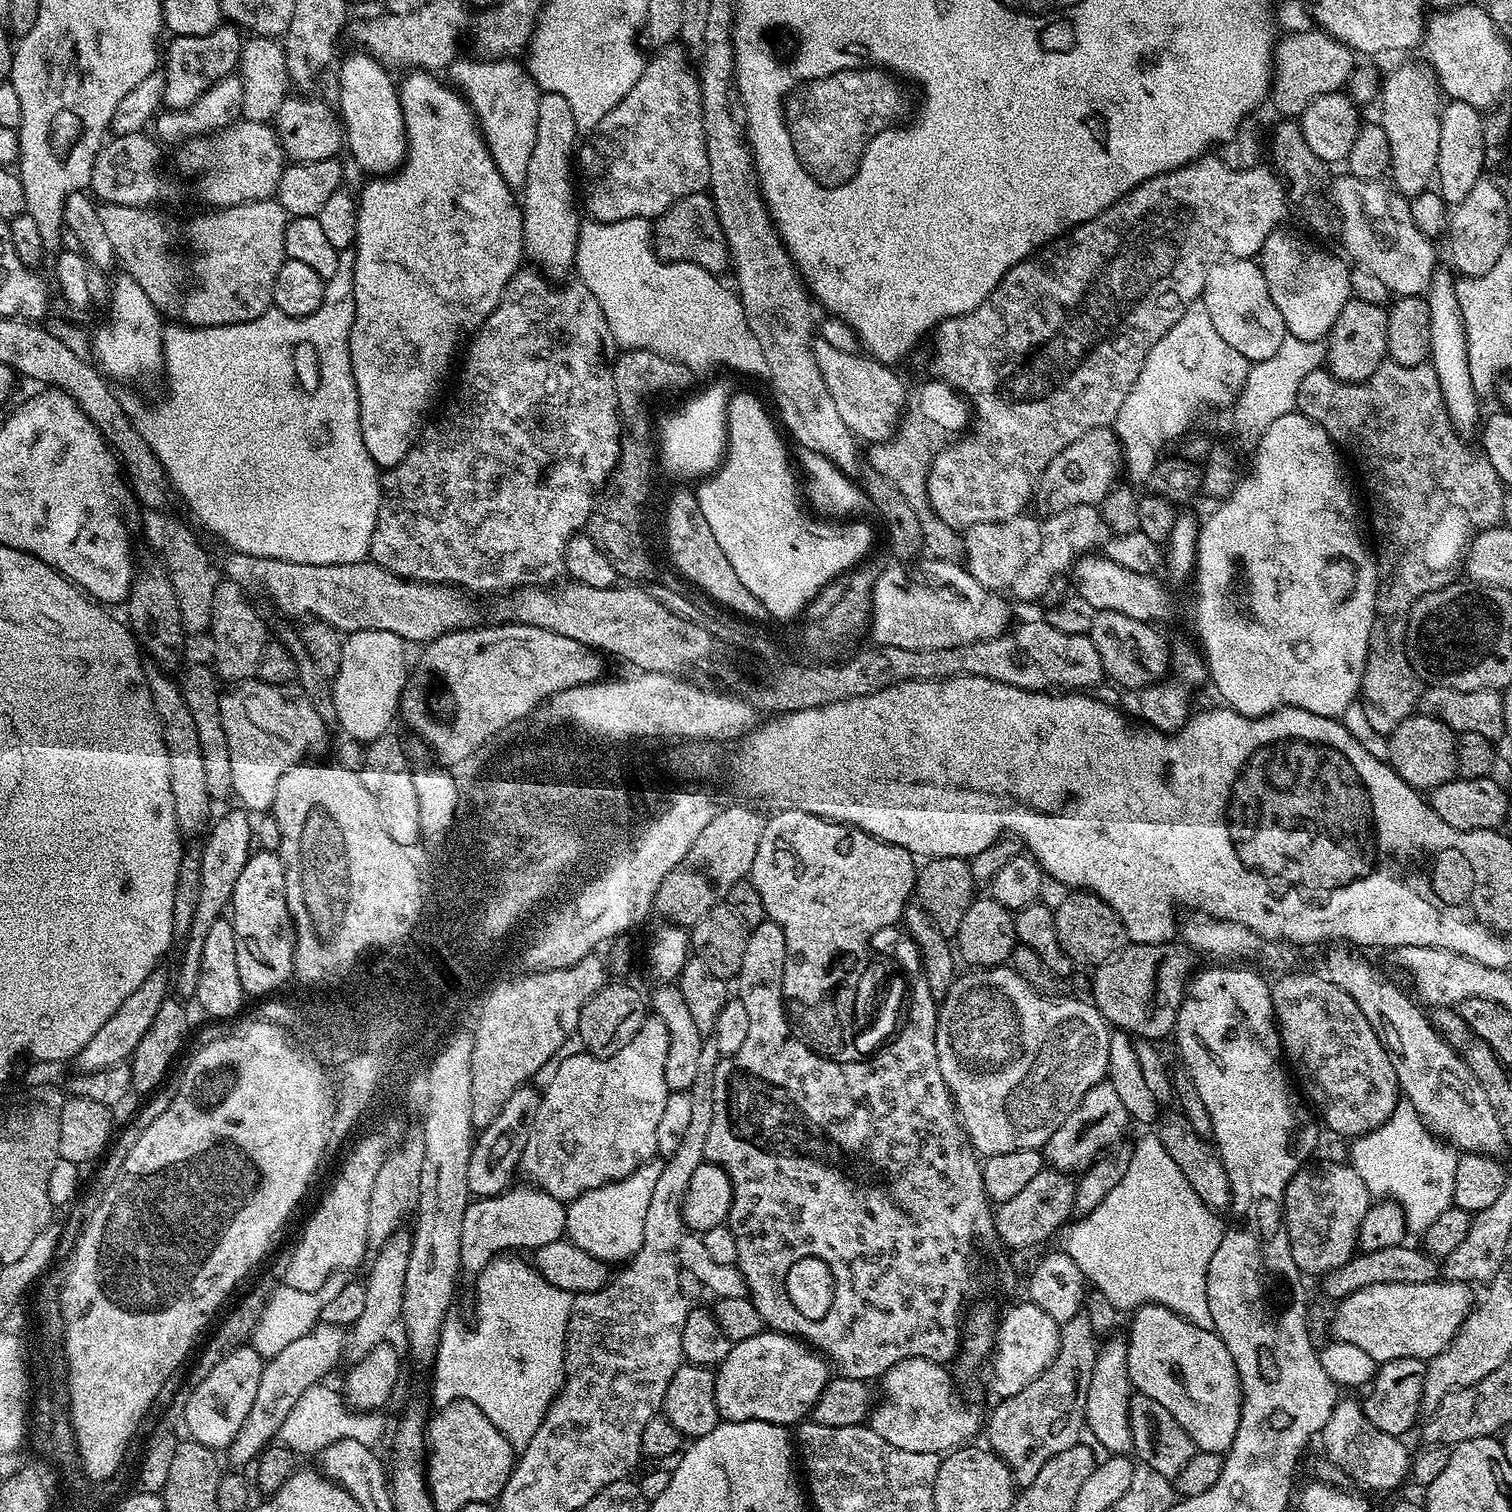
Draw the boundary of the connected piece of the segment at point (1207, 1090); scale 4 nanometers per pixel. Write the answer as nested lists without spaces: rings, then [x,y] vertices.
[[[1236,966],[1229,976],[1220,976],[1217,980],[1208,981],[1206,977],[1197,975],[1190,984],[1190,994],[1185,995],[1184,1003],[1180,1006],[1180,1011],[1176,1013],[1176,1023],[1174,1025],[1174,1041],[1179,1048],[1179,1059],[1190,1070],[1190,1075],[1194,1078],[1194,1086],[1198,1088],[1202,1102],[1205,1103],[1206,1110],[1209,1111],[1210,1122],[1212,1123],[1211,1139],[1214,1143],[1215,1151],[1219,1160],[1224,1164],[1226,1174],[1232,1183],[1232,1194],[1242,1198],[1254,1221],[1254,1228],[1257,1233],[1267,1235],[1274,1227],[1274,1206],[1284,1204],[1284,1191],[1290,1182],[1290,1178],[1299,1168],[1305,1167],[1309,1163],[1308,1155],[1316,1148],[1316,1124],[1311,1111],[1303,1112],[1298,1105],[1292,1101],[1292,1096],[1288,1093],[1288,1084],[1284,1081],[1284,1068],[1282,1063],[1282,1049],[1280,1046],[1280,1033],[1276,1026],[1276,1017],[1272,1014],[1272,990],[1269,981],[1264,981],[1256,972],[1243,972],[1243,967]]]

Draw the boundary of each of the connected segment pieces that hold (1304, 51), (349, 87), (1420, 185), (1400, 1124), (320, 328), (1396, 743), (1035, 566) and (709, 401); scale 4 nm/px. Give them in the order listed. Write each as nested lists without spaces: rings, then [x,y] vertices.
[[[1312,31],[1288,32],[1281,35],[1275,45],[1270,104],[1272,100],[1273,106],[1281,112],[1281,117],[1299,118],[1306,106],[1314,102],[1314,98],[1341,91],[1358,67],[1358,56],[1352,49],[1347,48],[1340,40],[1335,40],[1328,32]]]
[[[363,50],[344,60],[338,69],[340,94],[338,112],[346,137],[346,148],[360,171],[365,174],[392,174],[404,163],[406,141],[404,115],[400,105],[397,81],[391,80],[389,69]]]
[[[1400,64],[1392,73],[1385,75],[1382,80],[1382,99],[1380,104],[1380,116],[1378,122],[1382,130],[1386,130],[1386,142],[1390,144],[1390,184],[1401,196],[1409,198],[1429,191],[1436,175],[1436,163],[1438,162],[1438,138],[1440,137],[1440,112],[1438,104],[1436,108],[1436,92],[1438,96],[1438,81],[1436,73],[1432,71],[1432,65],[1424,64]]]
[[[1397,1104],[1394,1114],[1381,1128],[1353,1139],[1351,1144],[1351,1167],[1364,1179],[1364,1185],[1373,1197],[1391,1198],[1404,1209],[1409,1233],[1423,1234],[1438,1214],[1453,1207],[1457,1153],[1433,1137],[1412,1104]]]
[[[344,250],[340,252],[340,261],[338,262],[338,270],[334,274],[334,278],[326,281],[324,286],[324,297],[322,298],[322,306],[318,306],[318,310],[309,316],[287,316],[275,310],[263,312],[258,318],[254,318],[250,322],[242,322],[241,324],[227,324],[226,326],[218,326],[217,328],[190,328],[179,322],[172,322],[165,327],[164,330],[164,366],[163,375],[168,375],[168,397],[161,404],[156,404],[153,408],[144,408],[140,412],[140,420],[138,416],[138,427],[144,441],[150,446],[150,450],[154,450],[154,454],[158,458],[158,462],[162,462],[164,472],[168,476],[171,487],[180,491],[182,499],[188,503],[188,508],[209,528],[212,532],[217,532],[222,539],[229,545],[229,549],[245,552],[251,556],[269,556],[275,560],[285,560],[286,562],[298,562],[299,564],[353,564],[359,560],[365,559],[369,555],[368,547],[372,541],[374,534],[374,526],[378,518],[378,510],[380,509],[380,482],[381,473],[378,471],[376,463],[370,458],[370,454],[366,450],[366,446],[362,442],[362,430],[360,429],[360,403],[358,402],[358,394],[356,393],[356,383],[354,382],[354,374],[352,373],[352,363],[350,362],[350,330],[354,322],[354,314],[356,313],[356,303],[354,302],[354,262],[356,261],[355,251]]]
[[[1413,714],[1401,720],[1394,731],[1387,733],[1387,763],[1408,785],[1417,790],[1431,790],[1448,780],[1457,779],[1456,738],[1450,726],[1438,722],[1438,718]]]
[[[1095,504],[1070,506],[1066,510],[1058,510],[1045,517],[1040,520],[1042,542],[1038,546],[1038,554],[1026,564],[1022,574],[1014,578],[1010,589],[1011,595],[1016,595],[1020,600],[1039,601],[1052,579],[1071,573],[1081,556],[1091,553],[1095,544],[1103,545],[1106,540],[1104,520]]]
[[[718,382],[690,399],[674,415],[666,415],[658,424],[658,462],[680,478],[698,480],[713,475],[723,463],[727,451],[727,412],[731,403],[732,386]]]

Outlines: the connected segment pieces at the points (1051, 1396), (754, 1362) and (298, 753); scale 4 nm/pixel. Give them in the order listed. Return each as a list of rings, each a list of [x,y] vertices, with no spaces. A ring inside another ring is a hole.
[[[1085,1314],[1070,1318],[1070,1322],[1060,1325],[1060,1348],[1048,1369],[1018,1390],[1018,1394],[1003,1397],[992,1417],[986,1420],[987,1447],[1004,1460],[1017,1489],[1028,1488],[1054,1454],[1062,1454],[1062,1450],[1081,1443],[1080,1431],[1083,1433],[1086,1428],[1084,1411],[1097,1351],[1098,1335],[1091,1329],[1090,1319]]]
[[[761,1330],[754,1338],[735,1341],[730,1354],[715,1369],[716,1405],[728,1422],[761,1420],[796,1426],[811,1413],[827,1386],[828,1368],[829,1361],[797,1337]]]
[[[249,678],[237,683],[233,692],[225,691],[220,698],[222,730],[226,730],[226,742],[230,746],[230,770],[232,792],[241,800],[243,807],[252,814],[264,814],[276,803],[276,784],[284,769],[301,763],[313,748],[320,752],[328,744],[329,725],[314,710],[310,698],[295,683],[267,684],[259,678]]]

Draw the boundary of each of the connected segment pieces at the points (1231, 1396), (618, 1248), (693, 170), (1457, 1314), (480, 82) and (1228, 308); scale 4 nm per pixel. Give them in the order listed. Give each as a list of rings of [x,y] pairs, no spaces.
[[[1142,1304],[1131,1313],[1132,1329],[1126,1332],[1128,1342],[1128,1378],[1139,1395],[1154,1398],[1154,1402],[1162,1402],[1170,1414],[1190,1434],[1201,1452],[1227,1453],[1234,1442],[1234,1434],[1240,1421],[1242,1393],[1240,1376],[1236,1373],[1234,1358],[1230,1358],[1230,1350],[1221,1342],[1215,1331],[1194,1326],[1168,1308],[1157,1304]]]
[[[655,1159],[647,1160],[629,1176],[583,1192],[577,1200],[571,1201],[567,1205],[567,1239],[594,1258],[605,1262],[613,1262],[612,1260],[624,1262],[635,1256],[636,1251],[646,1244],[644,1238],[646,1206],[650,1206],[650,1198],[654,1194],[654,1186],[658,1183],[658,1174],[661,1170],[661,1165],[656,1163]]]
[[[673,42],[666,45],[665,48],[659,49],[655,53],[656,56],[647,61],[644,66],[644,74],[638,78],[638,82],[634,82],[634,86],[630,90],[630,94],[626,94],[626,98],[622,98],[622,102],[618,102],[618,106],[614,106],[614,110],[610,110],[610,114],[606,114],[606,118],[602,118],[602,122],[598,122],[598,126],[587,137],[588,140],[579,145],[578,148],[578,192],[582,197],[582,208],[585,213],[589,212],[593,221],[601,224],[613,224],[619,220],[629,220],[632,216],[642,216],[645,218],[655,218],[664,215],[664,211],[674,202],[678,202],[684,196],[689,196],[695,192],[702,192],[708,188],[708,159],[706,158],[706,138],[704,137],[704,127],[702,126],[702,106],[700,105],[700,81],[697,73],[688,65],[689,57],[686,55],[686,49],[683,44]]]
[[[1455,1282],[1379,1284],[1358,1290],[1335,1305],[1332,1332],[1337,1341],[1358,1346],[1374,1361],[1416,1356],[1425,1362],[1456,1336],[1474,1307],[1469,1285]]]
[[[473,59],[453,60],[446,69],[447,83],[471,104],[484,144],[509,188],[523,189],[526,166],[530,166],[530,150],[534,146],[538,126],[538,89],[528,75],[527,67],[523,63],[515,64],[515,59]]]
[[[1229,258],[1214,265],[1206,278],[1202,299],[1214,330],[1222,334],[1222,342],[1234,346],[1248,361],[1271,358],[1282,346],[1286,335],[1282,314],[1278,314],[1278,306],[1270,298],[1264,270],[1255,259]]]

